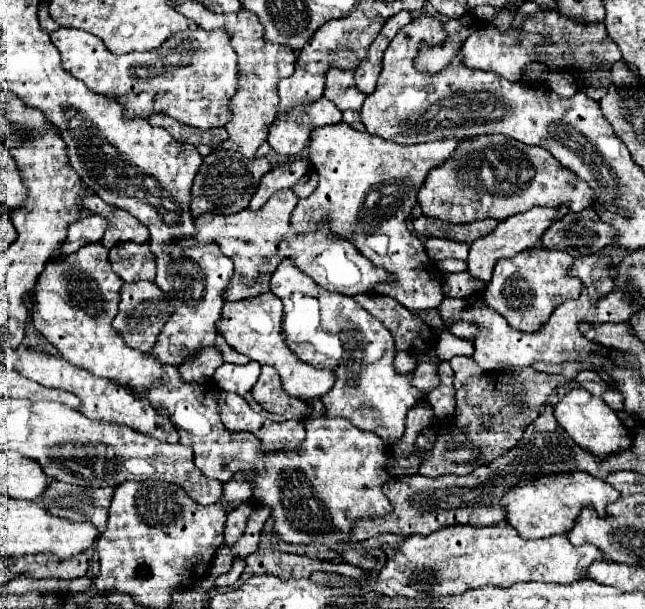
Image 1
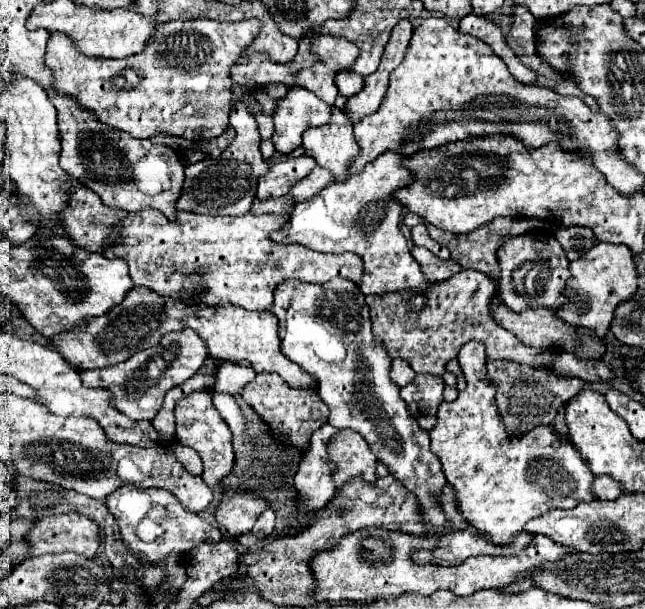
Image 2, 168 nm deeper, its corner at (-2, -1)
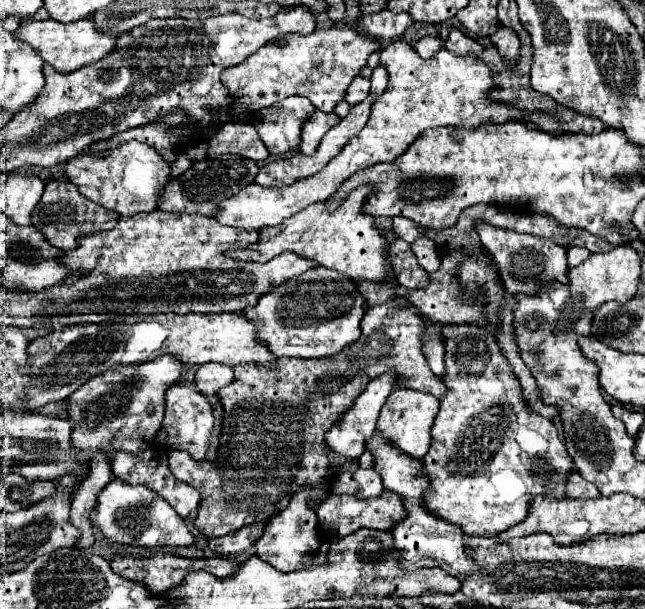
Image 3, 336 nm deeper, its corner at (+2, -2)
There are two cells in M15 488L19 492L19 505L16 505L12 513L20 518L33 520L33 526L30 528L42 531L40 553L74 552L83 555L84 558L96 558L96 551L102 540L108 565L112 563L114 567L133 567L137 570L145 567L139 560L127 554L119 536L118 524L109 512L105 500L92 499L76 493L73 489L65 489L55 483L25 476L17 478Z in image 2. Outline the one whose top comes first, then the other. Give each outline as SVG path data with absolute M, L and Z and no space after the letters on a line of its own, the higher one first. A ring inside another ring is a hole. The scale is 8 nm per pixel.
M19 476L15 483L16 491L19 492L19 505L16 505L13 514L18 517L29 520L43 519L50 515L68 514L71 512L79 513L81 516L92 518L99 525L102 532L102 541L105 546L105 559L114 567L133 567L142 570L145 566L139 560L135 560L133 556L127 554L126 548L121 542L118 524L112 513L109 512L105 500L92 499L84 494L76 493L73 489L65 489L55 483L47 483L25 476Z
M76 512L37 519L30 528L42 531L40 553L74 552L84 558L96 558L102 540L102 532L96 521Z

